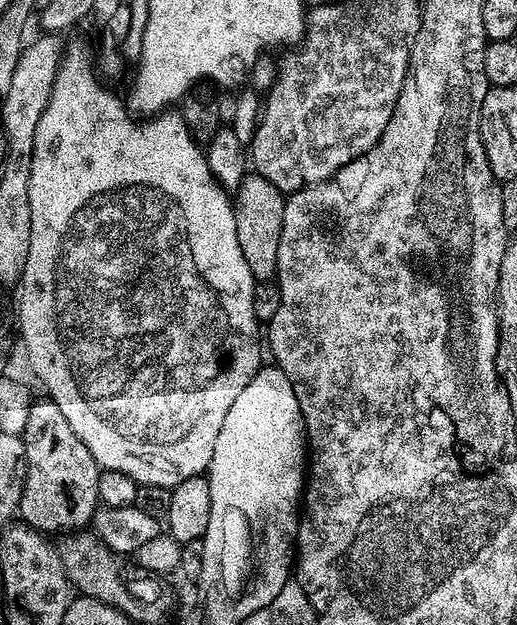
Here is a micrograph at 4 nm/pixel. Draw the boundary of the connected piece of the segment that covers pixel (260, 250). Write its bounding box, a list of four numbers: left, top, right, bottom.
[232,174,286,281]

